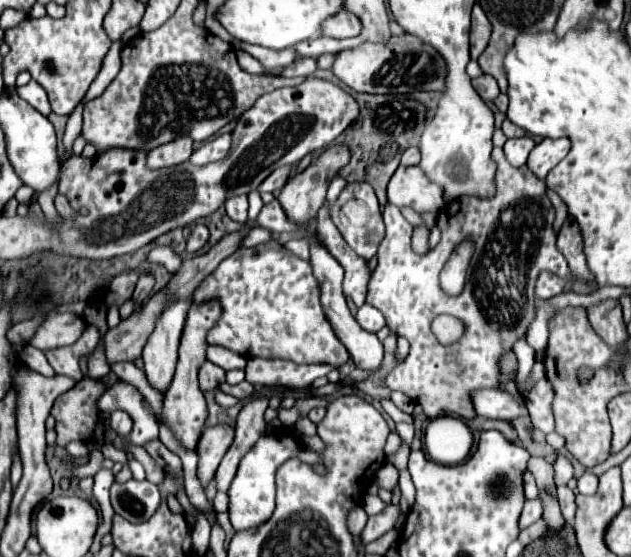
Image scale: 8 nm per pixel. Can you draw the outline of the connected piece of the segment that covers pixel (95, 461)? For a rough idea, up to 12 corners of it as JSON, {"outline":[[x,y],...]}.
{"outline":[[92,452],[87,465],[73,470],[71,478],[94,477],[102,468],[112,470],[114,462],[102,452]]}

